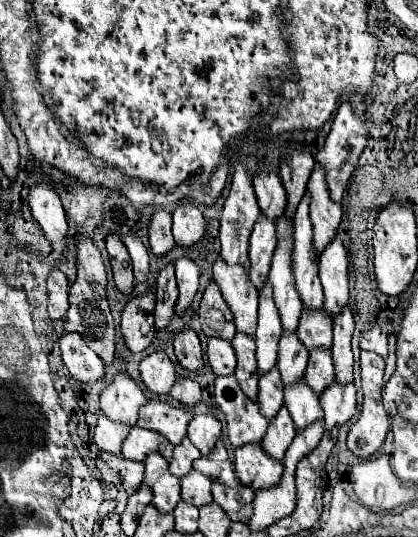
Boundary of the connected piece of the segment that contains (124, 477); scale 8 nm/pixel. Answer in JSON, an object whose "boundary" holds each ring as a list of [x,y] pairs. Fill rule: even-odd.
{"boundary":[[[101,452],[101,458],[121,476],[121,484],[127,490],[127,494],[135,492],[137,486],[143,482],[143,462],[133,462],[123,458],[121,454],[109,452]]]}

